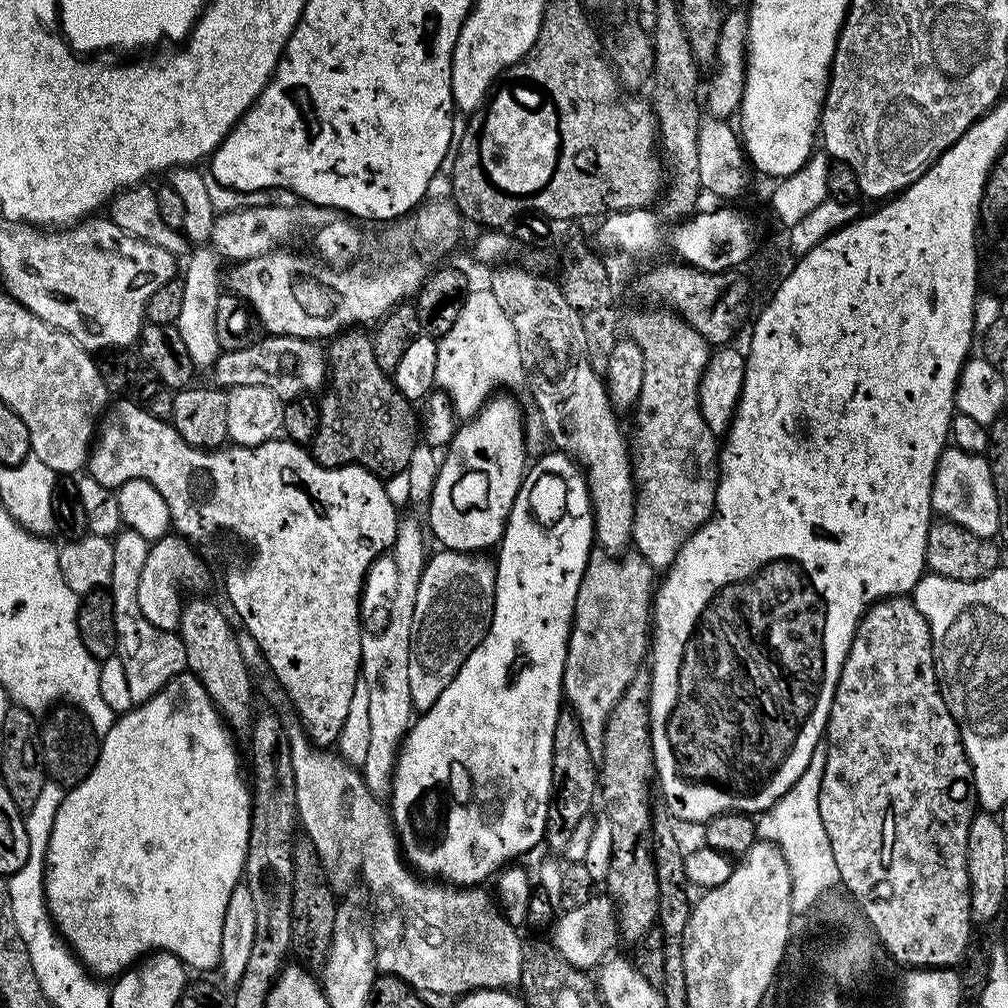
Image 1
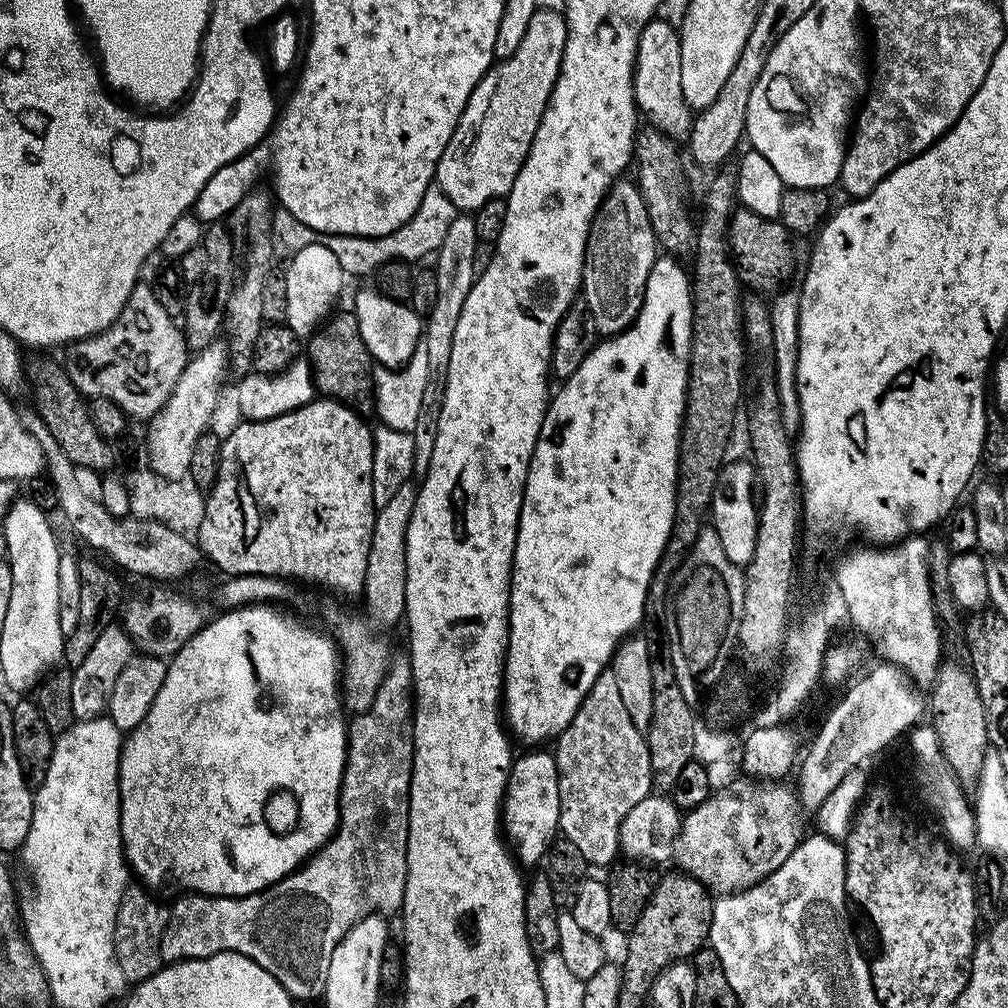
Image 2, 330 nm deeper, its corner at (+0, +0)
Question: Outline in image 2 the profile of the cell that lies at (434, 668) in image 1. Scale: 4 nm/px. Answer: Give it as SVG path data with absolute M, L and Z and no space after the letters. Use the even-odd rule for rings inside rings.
M398 654L391 657L388 672L384 681L378 686L377 697L373 705L365 713L353 715L348 725L348 753L344 763L342 774L342 786L340 787L340 821L336 827L336 833L328 839L328 843L314 856L308 857L295 872L291 872L286 878L274 882L269 888L255 892L249 896L201 896L199 894L180 894L176 901L171 901L168 909L168 921L166 930L162 934L162 946L160 953L164 964L178 964L181 960L201 960L207 956L213 956L219 952L237 952L262 966L281 986L287 990L289 996L300 1000L312 1000L323 997L326 986L326 974L330 970L330 954L334 946L342 940L346 930L354 926L364 916L373 914L399 913L404 906L406 894L406 874L408 873L408 803L410 802L410 778L412 777L412 759L414 758L414 742L412 741L412 713L414 711L414 693L412 691L412 661L407 655Z

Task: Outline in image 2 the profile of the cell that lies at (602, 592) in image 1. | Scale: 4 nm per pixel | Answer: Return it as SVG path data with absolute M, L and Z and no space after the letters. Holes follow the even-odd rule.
M611 670L601 672L590 686L582 706L574 714L570 726L554 741L554 755L558 766L558 794L560 795L560 827L563 839L574 842L582 858L589 865L611 865L620 852L622 818L653 791L650 770L650 750L645 733L630 718L618 690L618 681Z

